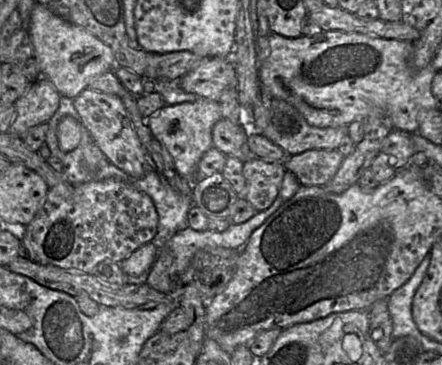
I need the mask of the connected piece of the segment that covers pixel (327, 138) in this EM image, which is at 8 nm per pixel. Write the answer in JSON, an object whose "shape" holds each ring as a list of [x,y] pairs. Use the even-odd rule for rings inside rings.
{"shape":[[[272,98],[267,126],[261,135],[294,156],[314,149],[337,149],[348,135],[348,126],[312,126],[292,105]]]}

